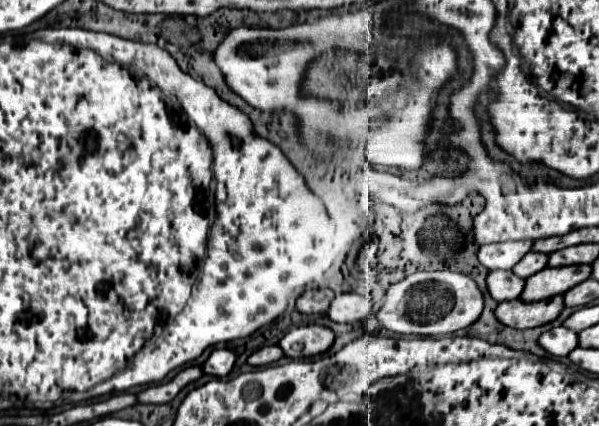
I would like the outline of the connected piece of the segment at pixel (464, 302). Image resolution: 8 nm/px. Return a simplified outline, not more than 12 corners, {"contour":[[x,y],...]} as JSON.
{"contour":[[414,272],[386,290],[378,322],[444,336],[482,312],[476,282]]}

